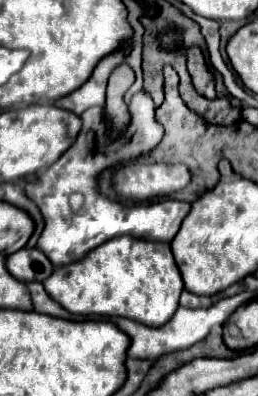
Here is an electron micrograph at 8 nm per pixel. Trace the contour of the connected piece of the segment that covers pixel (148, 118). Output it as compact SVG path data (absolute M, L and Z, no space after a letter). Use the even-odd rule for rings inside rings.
M139 92L129 104L131 112L131 124L119 136L117 140L109 138L107 122L103 118L103 108L89 108L85 114L81 114L83 128L73 146L61 154L49 170L43 170L37 174L35 180L27 180L25 184L25 196L33 200L45 220L45 230L37 240L37 248L45 250L49 254L49 260L55 266L65 266L71 262L81 260L89 250L101 246L103 242L117 238L117 236L135 236L139 240L161 240L161 242L171 242L173 234L177 234L183 218L187 216L191 204L181 202L181 200L161 200L153 204L121 204L115 200L109 200L107 196L99 194L99 184L97 176L115 164L127 162L131 158L149 154L163 138L163 126L155 122L155 106L149 94ZM71 194L81 194L83 196L83 206L73 212L69 206L69 196Z

